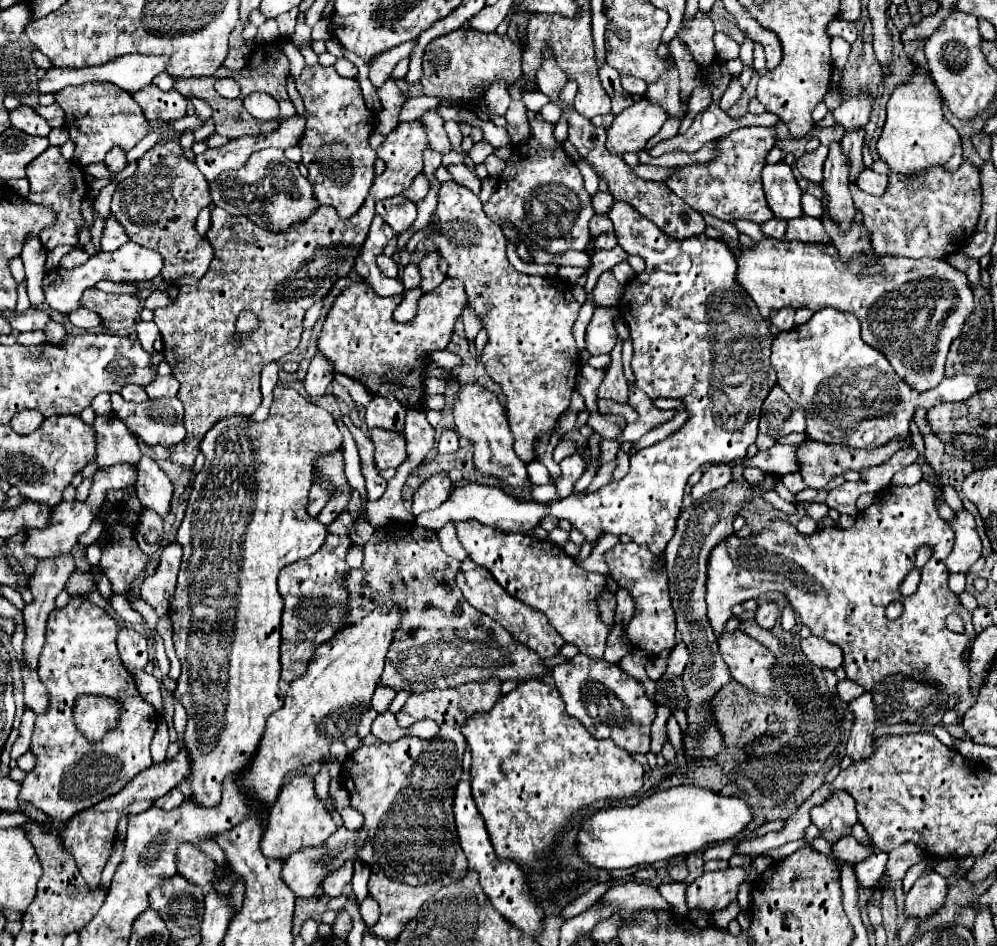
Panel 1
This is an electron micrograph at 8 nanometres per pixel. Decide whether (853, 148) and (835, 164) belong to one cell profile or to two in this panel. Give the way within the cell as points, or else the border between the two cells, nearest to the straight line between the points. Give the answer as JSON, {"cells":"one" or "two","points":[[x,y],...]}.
{"cells":"two","points":[[840,142],[844,155],[848,156],[849,180],[851,184]]}

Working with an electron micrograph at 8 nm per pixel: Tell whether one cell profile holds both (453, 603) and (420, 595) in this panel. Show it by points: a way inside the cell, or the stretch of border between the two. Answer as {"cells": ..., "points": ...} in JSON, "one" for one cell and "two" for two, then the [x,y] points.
{"cells":"one","points":[[437,599]]}

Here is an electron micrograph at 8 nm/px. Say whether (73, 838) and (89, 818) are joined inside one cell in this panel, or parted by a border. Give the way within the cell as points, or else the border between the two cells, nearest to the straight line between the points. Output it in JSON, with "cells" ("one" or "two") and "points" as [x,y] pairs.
{"cells":"one","points":[[82,829]]}

